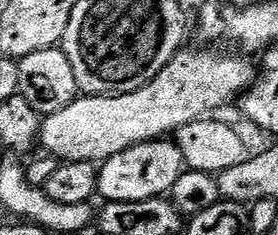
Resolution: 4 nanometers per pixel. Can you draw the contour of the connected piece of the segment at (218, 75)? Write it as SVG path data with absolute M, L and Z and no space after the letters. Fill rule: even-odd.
M183 49L177 51L164 65L164 69L148 85L144 85L139 91L133 91L127 95L88 95L79 97L74 102L60 109L56 113L45 116L40 132L40 147L43 147L47 156L59 161L75 163L76 161L88 161L95 165L101 165L106 160L116 157L116 153L124 153L129 147L137 143L149 143L161 140L169 133L176 133L184 125L197 123L200 119L213 116L217 107L230 103L250 90L256 82L256 67L249 63L247 56L221 55L221 50L206 49L210 51L189 51Z

